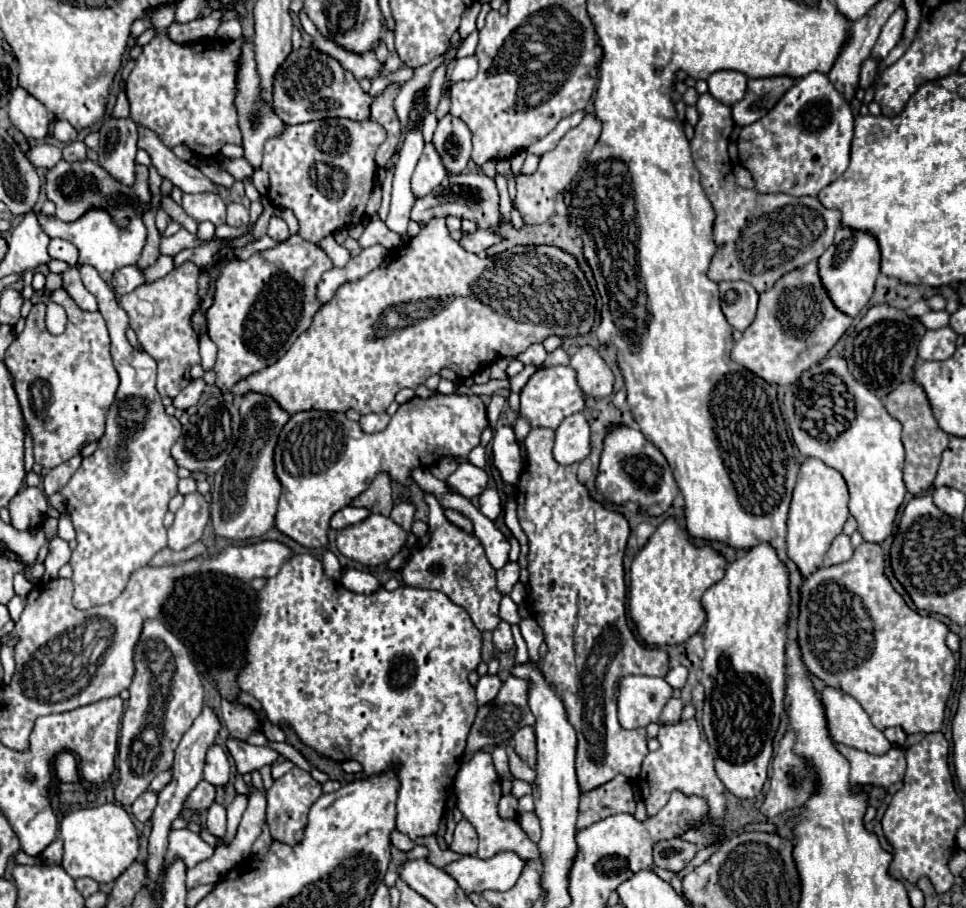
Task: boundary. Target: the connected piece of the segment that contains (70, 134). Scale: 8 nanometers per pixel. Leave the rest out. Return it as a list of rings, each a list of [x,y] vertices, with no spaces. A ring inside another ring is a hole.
[[[60,120],[54,124],[54,138],[60,140],[60,142],[74,142],[76,140],[76,130],[66,122],[66,120]]]

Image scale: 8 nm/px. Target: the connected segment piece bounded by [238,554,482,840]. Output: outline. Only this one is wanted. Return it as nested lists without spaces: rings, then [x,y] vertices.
[[[296,554],[292,560],[288,560],[280,572],[270,578],[264,586],[264,590],[258,592],[260,596],[260,620],[256,622],[256,628],[252,630],[252,636],[248,640],[248,668],[240,672],[240,688],[248,694],[252,694],[264,708],[266,716],[274,724],[290,724],[300,740],[316,750],[322,756],[328,756],[332,760],[344,762],[344,760],[358,760],[364,768],[366,776],[372,776],[376,772],[384,772],[390,764],[398,764],[398,778],[400,778],[400,792],[398,792],[398,820],[396,828],[404,834],[408,834],[412,840],[420,836],[432,836],[438,832],[440,820],[444,816],[446,798],[452,790],[454,776],[462,764],[466,738],[470,734],[470,728],[476,718],[476,692],[474,686],[468,682],[470,670],[476,670],[482,662],[482,632],[472,624],[468,612],[460,606],[456,606],[446,594],[438,590],[422,590],[422,588],[408,588],[398,586],[394,592],[388,592],[384,588],[378,588],[374,594],[356,594],[352,590],[346,590],[340,582],[330,580],[324,570],[322,562],[310,554]]]

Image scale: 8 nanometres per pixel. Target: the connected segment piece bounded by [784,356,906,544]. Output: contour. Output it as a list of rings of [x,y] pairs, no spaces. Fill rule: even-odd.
[[[842,356],[826,358],[820,364],[814,364],[808,372],[804,372],[804,376],[800,376],[796,390],[786,392],[784,406],[788,426],[800,454],[820,458],[824,464],[836,468],[844,476],[850,490],[850,514],[858,522],[858,532],[866,542],[882,544],[888,536],[894,534],[894,520],[906,494],[902,480],[902,464],[904,464],[904,446],[900,440],[902,424],[896,418],[888,416],[882,402],[876,396],[872,396],[868,388],[864,388],[860,382],[854,380]],[[830,428],[838,432],[832,434]]]

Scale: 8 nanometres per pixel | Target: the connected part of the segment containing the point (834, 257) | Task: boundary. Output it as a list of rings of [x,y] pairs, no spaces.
[[[840,228],[836,232],[834,244],[820,256],[820,278],[824,280],[824,288],[832,296],[836,308],[840,308],[844,314],[852,318],[856,318],[860,310],[868,304],[878,274],[880,274],[880,248],[878,240],[870,232]]]

